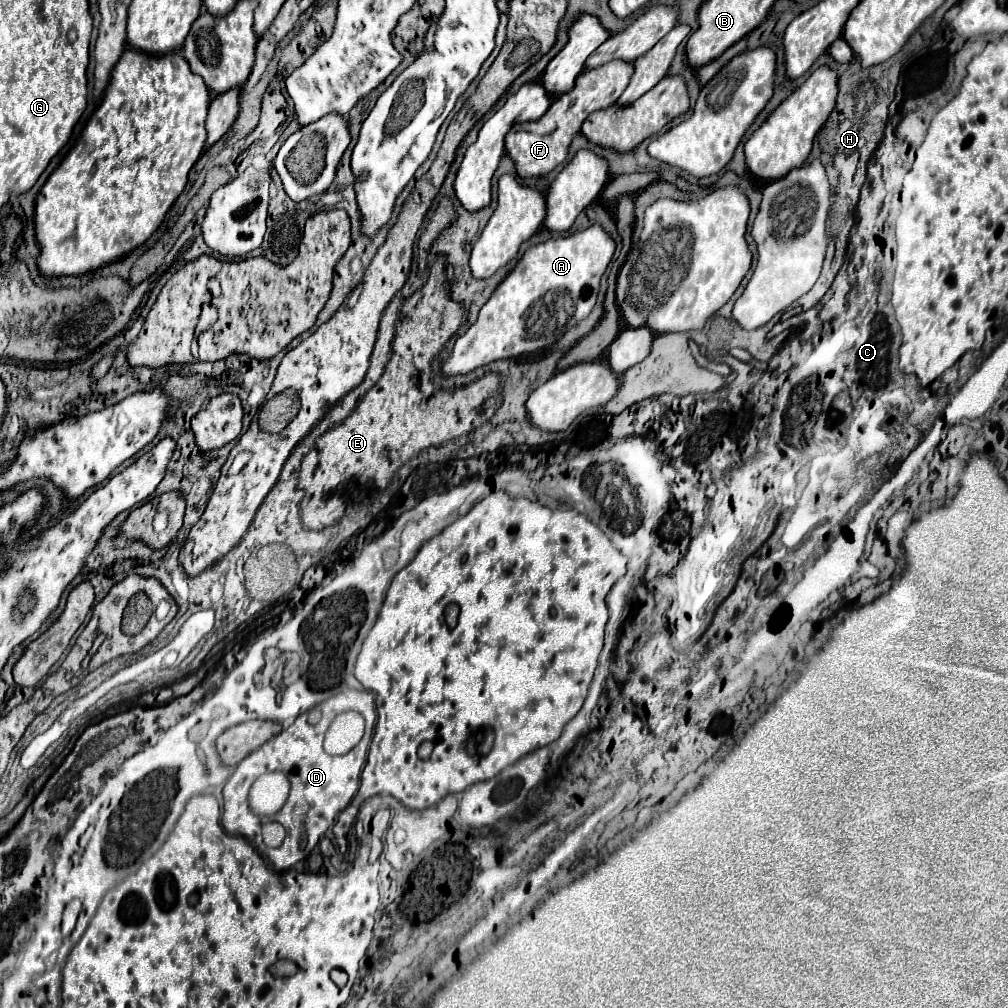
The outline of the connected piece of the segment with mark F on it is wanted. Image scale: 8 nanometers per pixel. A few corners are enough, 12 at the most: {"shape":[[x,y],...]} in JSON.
{"shape":[[624,60],[582,70],[540,120],[512,126],[504,148],[520,178],[566,160],[592,112],[626,90]]}

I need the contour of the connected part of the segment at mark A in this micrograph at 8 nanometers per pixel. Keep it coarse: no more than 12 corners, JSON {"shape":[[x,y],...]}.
{"shape":[[600,224],[530,246],[458,336],[442,376],[544,348],[524,314],[568,290],[596,304],[614,240]]}

